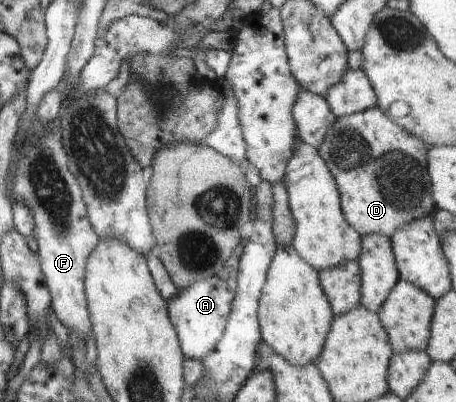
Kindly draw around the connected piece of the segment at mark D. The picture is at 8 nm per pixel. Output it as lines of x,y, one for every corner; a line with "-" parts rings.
376,105
370,110
337,118
326,130
324,142
317,151
336,181
346,222
360,235
382,234
391,239
398,228
420,220
436,209
428,172
427,149
419,138
399,127

